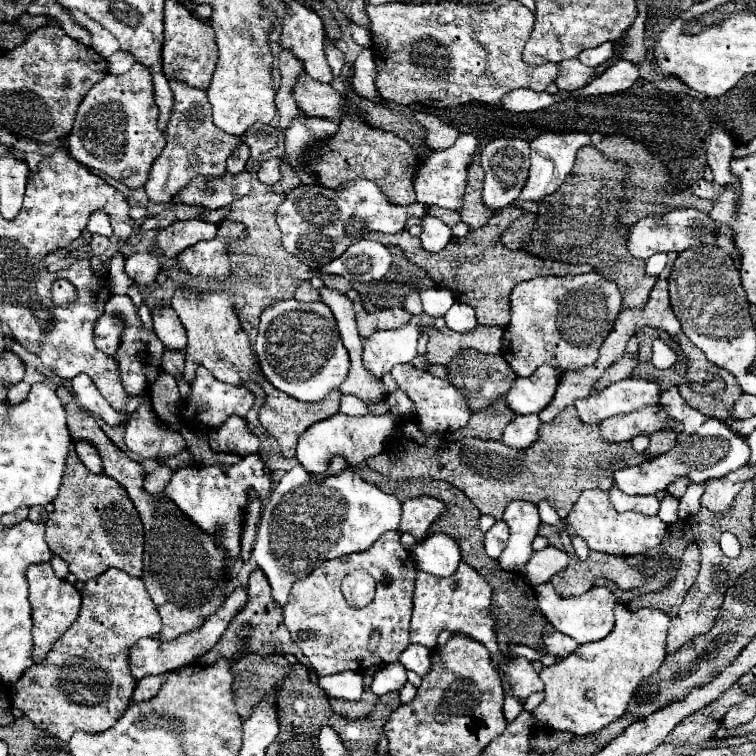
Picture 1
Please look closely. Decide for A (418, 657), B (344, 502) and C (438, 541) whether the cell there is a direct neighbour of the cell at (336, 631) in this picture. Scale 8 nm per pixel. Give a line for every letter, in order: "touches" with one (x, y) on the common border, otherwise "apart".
A: touches (402, 651)
B: touches (333, 558)
C: touches (414, 560)

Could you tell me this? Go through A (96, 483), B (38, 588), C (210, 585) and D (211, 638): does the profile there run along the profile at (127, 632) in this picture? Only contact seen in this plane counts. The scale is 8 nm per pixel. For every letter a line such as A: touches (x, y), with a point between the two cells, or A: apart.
A: touches (117, 569)
B: touches (65, 630)
C: touches (154, 604)
D: touches (128, 655)

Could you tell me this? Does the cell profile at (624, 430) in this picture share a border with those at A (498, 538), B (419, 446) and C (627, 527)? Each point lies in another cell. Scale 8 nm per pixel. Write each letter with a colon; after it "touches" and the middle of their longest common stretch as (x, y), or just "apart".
A: apart
B: touches (611, 441)
C: apart

